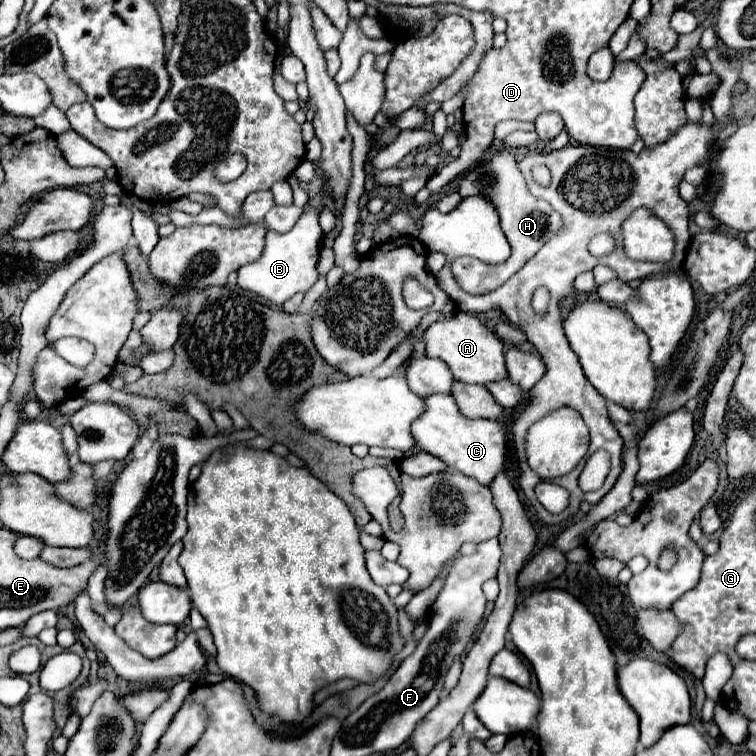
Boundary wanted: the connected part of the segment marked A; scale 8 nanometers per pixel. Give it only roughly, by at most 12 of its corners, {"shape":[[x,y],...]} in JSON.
{"shape":[[458,311],[424,331],[456,381],[506,379],[502,341]]}

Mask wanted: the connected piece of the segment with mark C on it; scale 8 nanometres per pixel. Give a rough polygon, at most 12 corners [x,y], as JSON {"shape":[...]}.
{"shape":[[424,397],[412,423],[420,451],[488,485],[504,471],[506,433]]}

